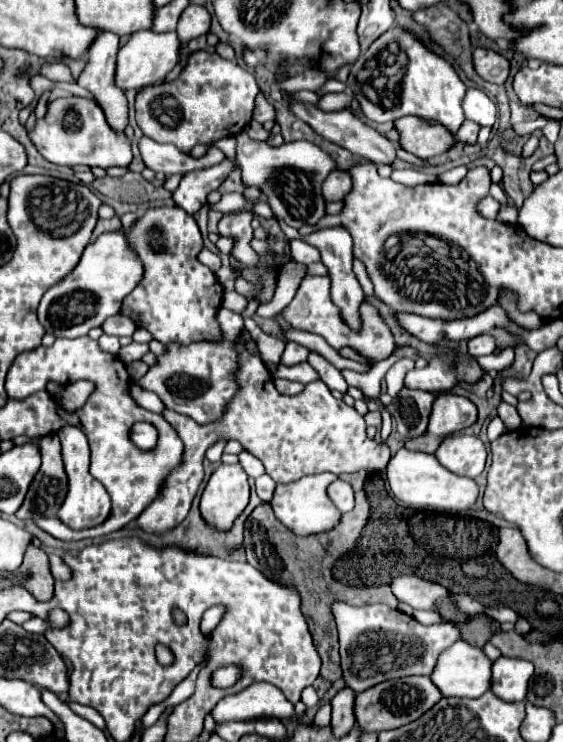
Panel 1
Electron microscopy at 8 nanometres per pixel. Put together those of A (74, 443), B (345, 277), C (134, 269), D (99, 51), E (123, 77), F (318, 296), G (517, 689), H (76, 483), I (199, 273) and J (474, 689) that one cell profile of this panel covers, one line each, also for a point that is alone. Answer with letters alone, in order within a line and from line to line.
A H
B
C
D
E
F
G
I
J

